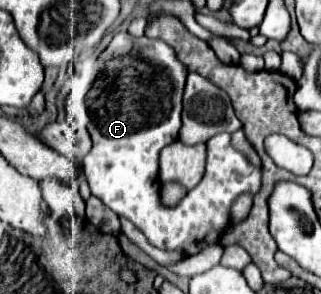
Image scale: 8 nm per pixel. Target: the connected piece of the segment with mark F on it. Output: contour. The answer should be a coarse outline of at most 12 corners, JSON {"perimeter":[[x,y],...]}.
{"perimeter":[[117,32],[77,64],[91,194],[153,246],[219,240],[261,168],[207,142],[201,182],[161,206],[187,68],[165,42]]}

